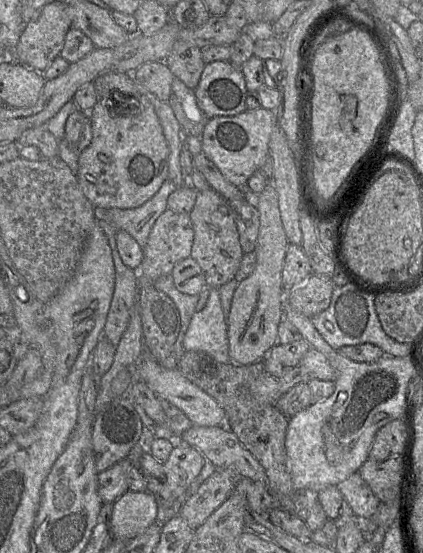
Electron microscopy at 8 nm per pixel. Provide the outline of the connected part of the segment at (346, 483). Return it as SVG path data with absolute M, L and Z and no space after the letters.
M354 472L336 486L356 517L370 519L376 512L380 501L359 472Z

